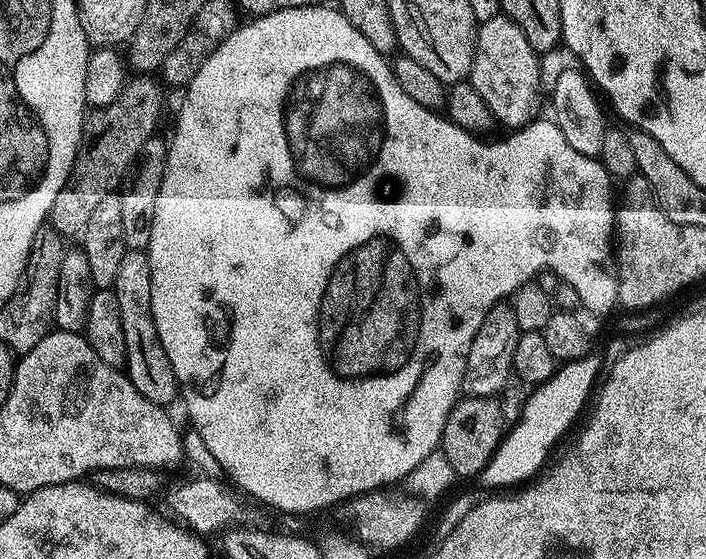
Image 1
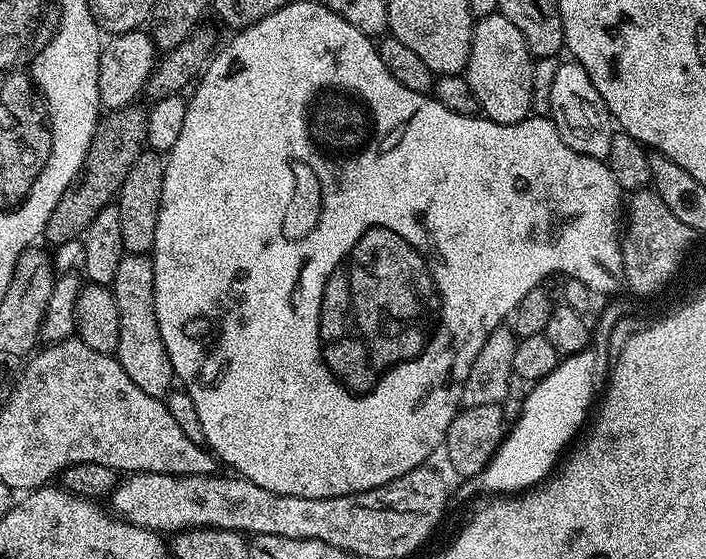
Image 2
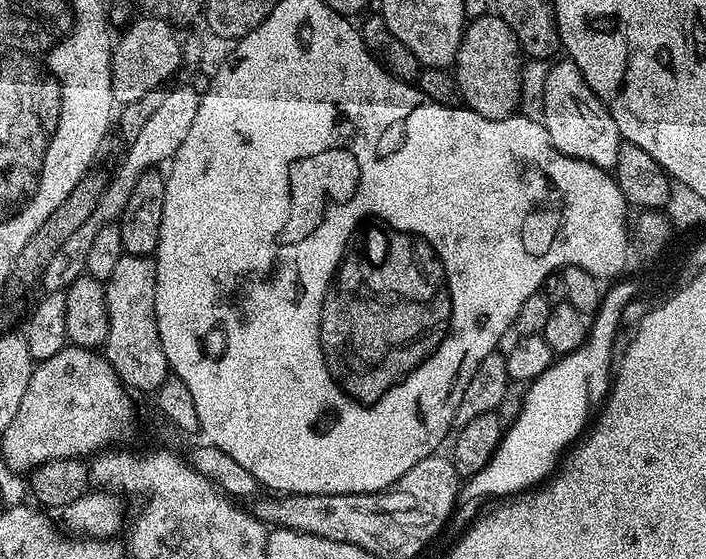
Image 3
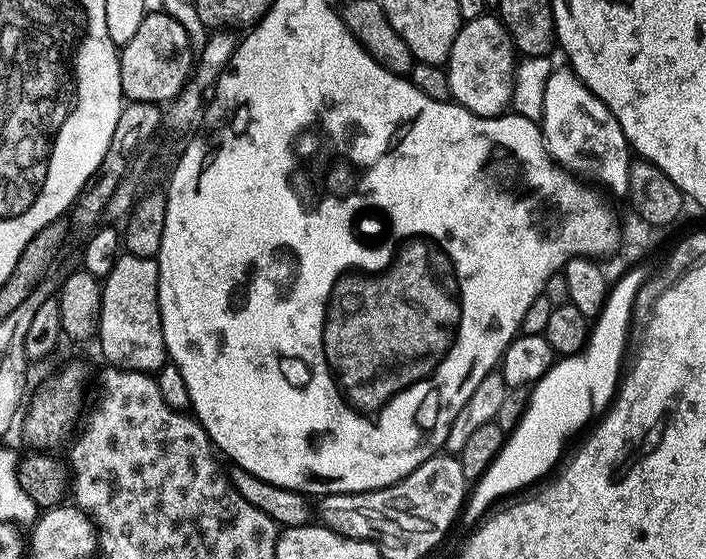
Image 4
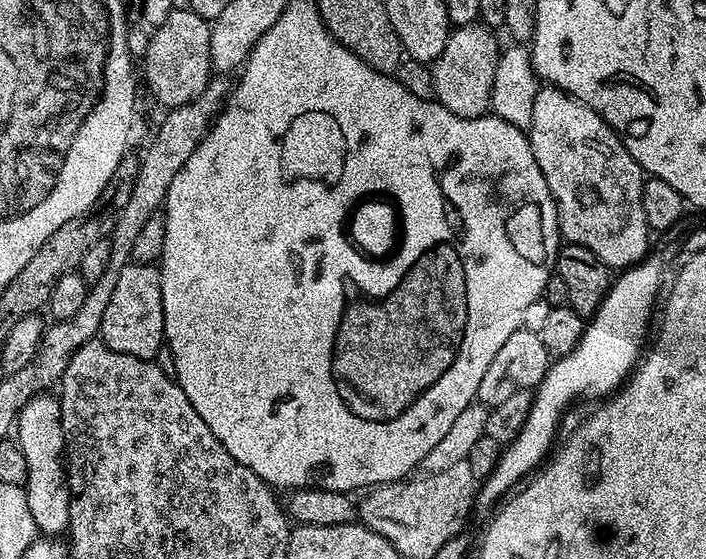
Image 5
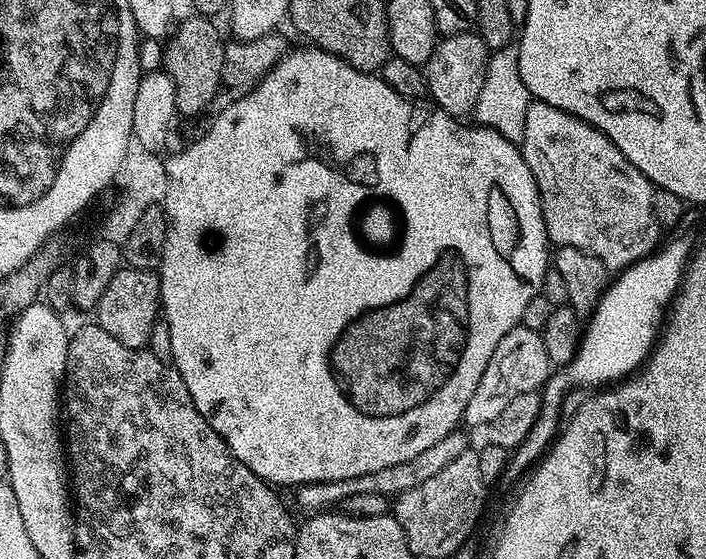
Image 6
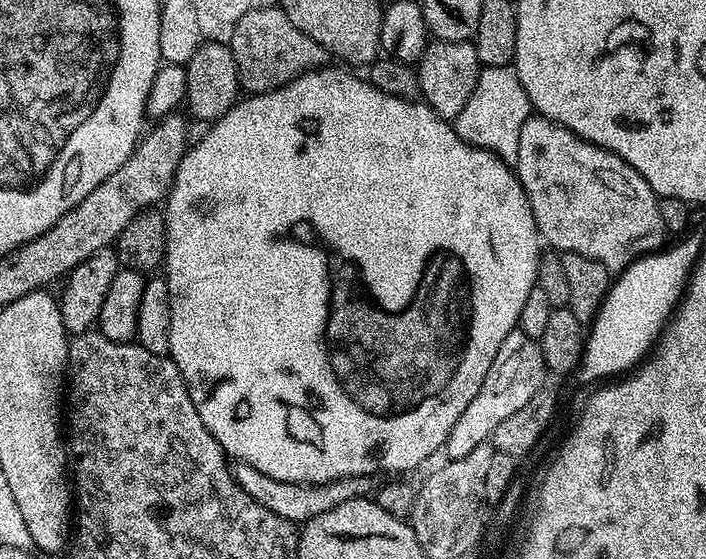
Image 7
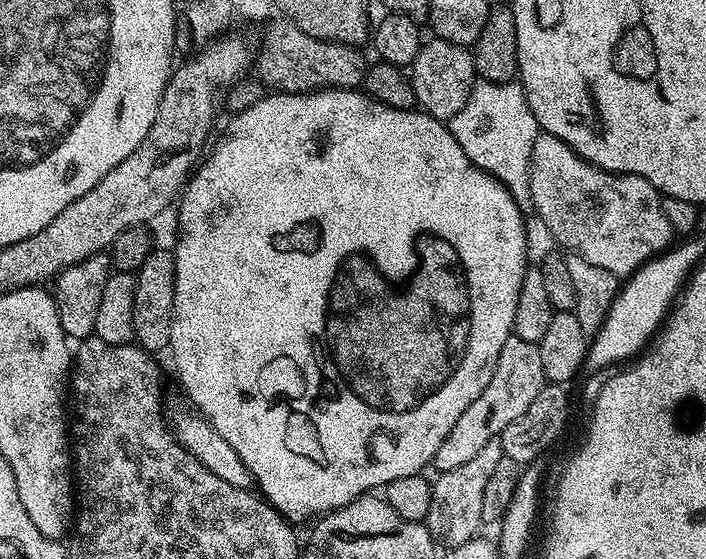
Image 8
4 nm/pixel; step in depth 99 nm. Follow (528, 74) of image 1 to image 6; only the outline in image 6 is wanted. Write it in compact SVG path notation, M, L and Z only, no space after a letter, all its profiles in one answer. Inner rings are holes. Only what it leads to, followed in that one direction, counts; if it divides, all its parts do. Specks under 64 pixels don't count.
M475 31L459 32L456 36L444 36L426 65L428 96L431 103L446 114L468 118L476 111L478 94L482 91L482 78L486 78L486 66L490 49Z

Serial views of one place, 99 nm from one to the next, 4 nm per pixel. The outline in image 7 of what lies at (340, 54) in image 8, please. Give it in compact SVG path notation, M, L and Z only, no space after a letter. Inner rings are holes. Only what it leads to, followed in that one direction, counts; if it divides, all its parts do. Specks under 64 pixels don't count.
M261 6L242 14L242 18L238 18L238 26L234 26L230 47L237 63L239 87L248 94L272 92L286 86L303 72L325 67L330 60L327 50L318 46L314 38L302 34L302 30L290 22L284 9L279 6Z

